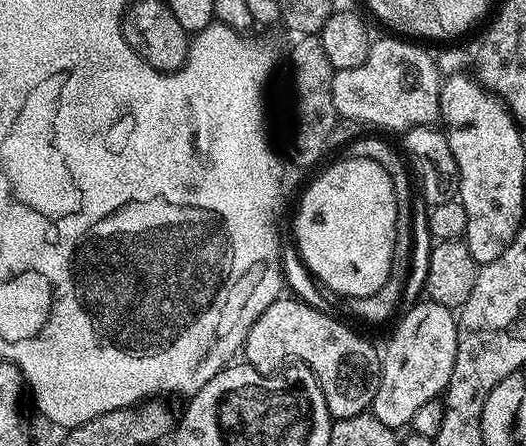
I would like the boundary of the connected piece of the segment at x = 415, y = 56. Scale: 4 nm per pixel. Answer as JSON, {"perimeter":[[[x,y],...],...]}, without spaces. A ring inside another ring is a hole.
{"perimeter":[[[388,35],[372,42],[367,59],[359,67],[338,69],[333,74],[331,95],[335,99],[338,118],[349,121],[362,121],[365,125],[378,125],[381,129],[401,129],[408,131],[420,125],[432,126],[433,120],[441,117],[442,74],[437,70],[434,54],[420,49],[420,44],[397,35]]]}

